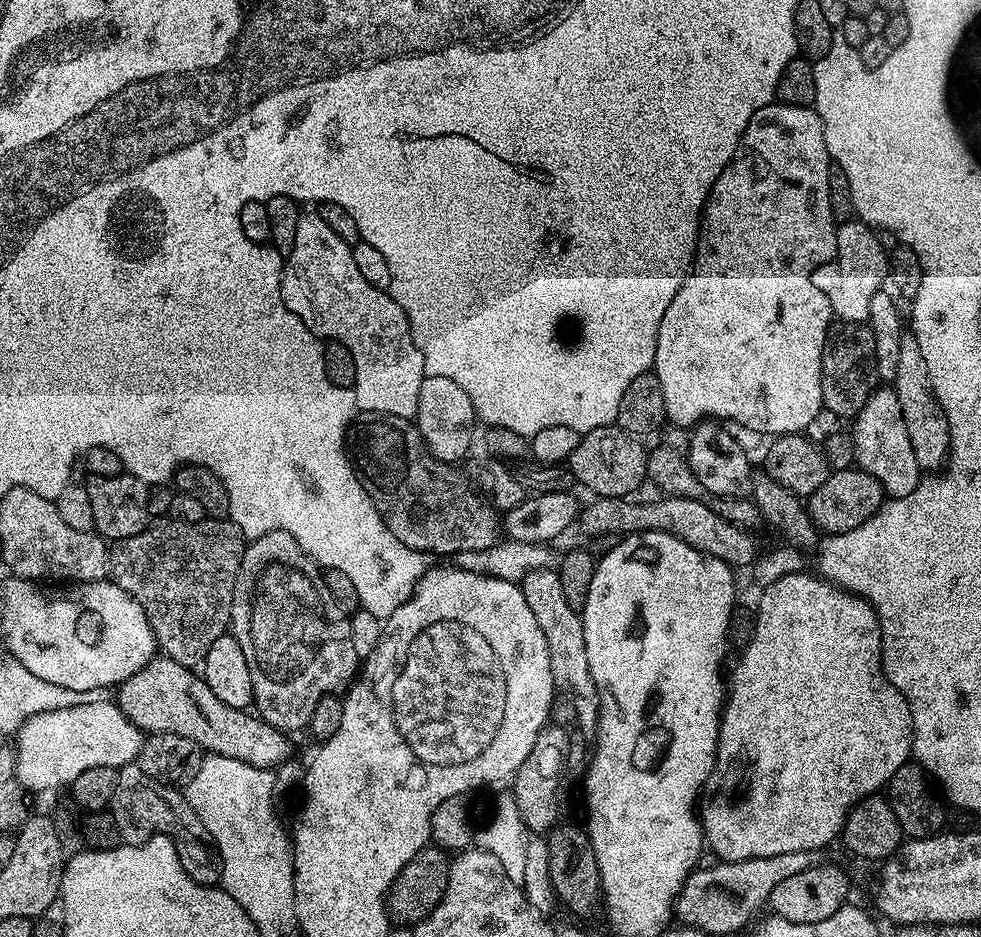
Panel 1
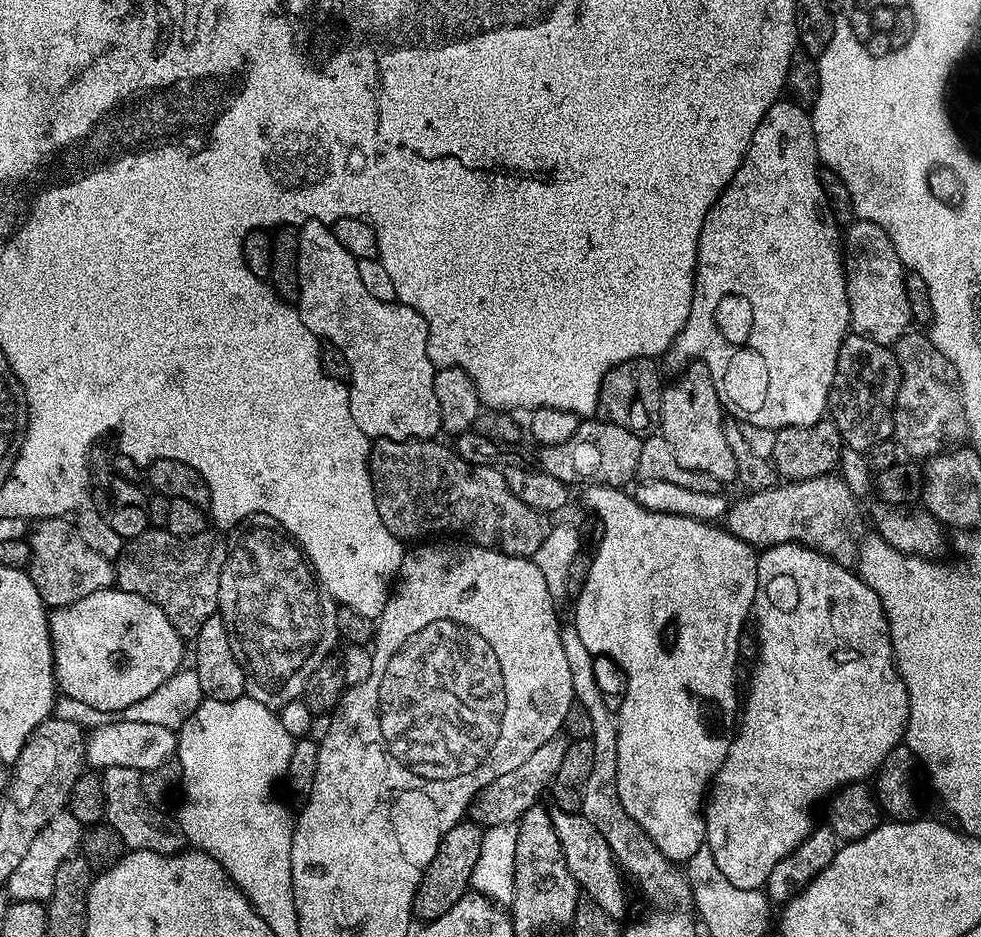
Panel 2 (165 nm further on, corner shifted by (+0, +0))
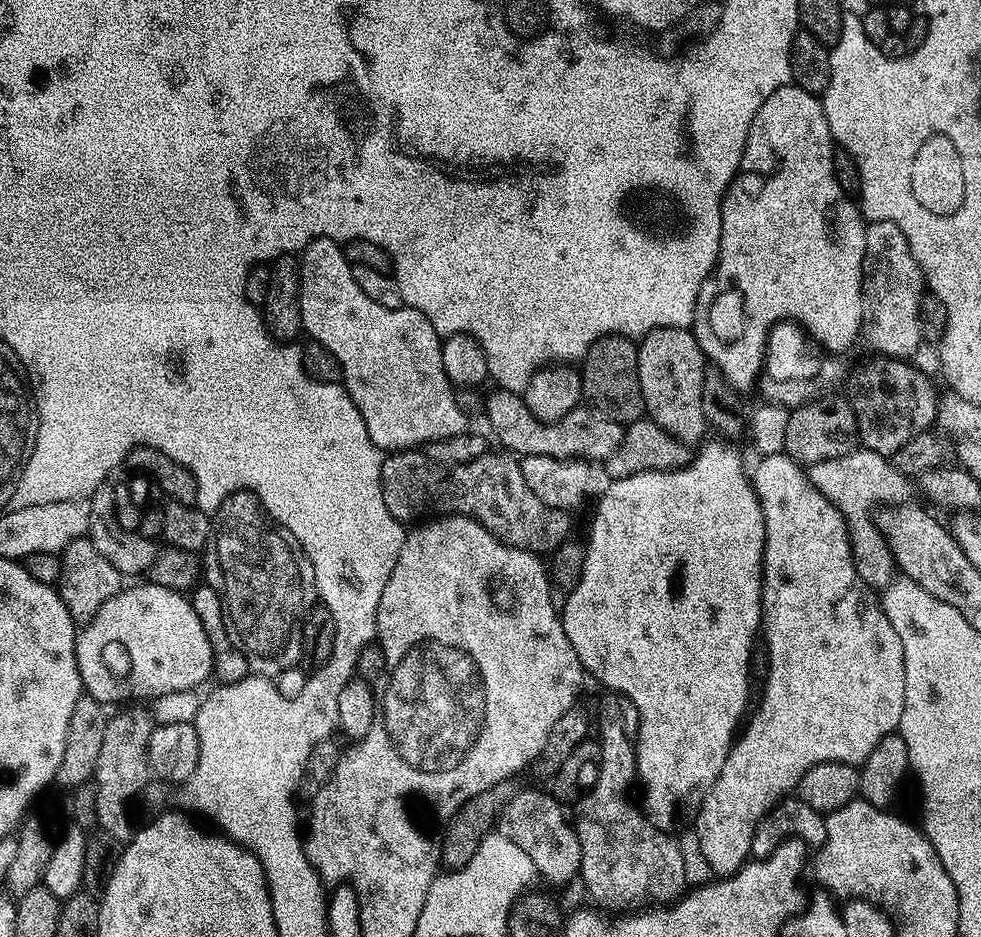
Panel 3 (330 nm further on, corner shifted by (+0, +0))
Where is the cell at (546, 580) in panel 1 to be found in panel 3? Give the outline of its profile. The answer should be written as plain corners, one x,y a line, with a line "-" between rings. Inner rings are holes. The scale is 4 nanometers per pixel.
608,694
600,704
600,733
598,739
602,750
602,762
598,770
598,782
588,791
587,796
579,801
574,812
574,827
580,840
580,874
584,888
592,895
591,903
604,910
640,910
645,907
644,900
652,900
653,905
667,906
685,895
686,870
682,866
680,845
671,840
665,829
655,827
641,805
631,800
632,784
637,783
636,742
633,729
628,728
629,709
623,708
621,697

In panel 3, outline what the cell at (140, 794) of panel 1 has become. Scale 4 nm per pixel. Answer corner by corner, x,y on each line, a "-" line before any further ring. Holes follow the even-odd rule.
128,706
115,716
109,715
106,734
102,737
102,750
98,754
98,766
94,777
96,805
98,806
98,824
114,839
127,842
134,835
132,820
124,809
124,792
135,786
143,786
150,779
148,766
148,743
154,727
153,717
143,712
143,707
-
128,708
128,709
127,709

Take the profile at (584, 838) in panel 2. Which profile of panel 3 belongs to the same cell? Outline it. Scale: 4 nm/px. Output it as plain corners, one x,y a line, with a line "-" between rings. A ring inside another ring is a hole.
517,791
510,806
502,810
498,832
530,854
530,862
534,862
541,877
545,876
552,884
568,884
580,874
580,840
569,813
568,816
564,813
567,811
555,796
544,792

